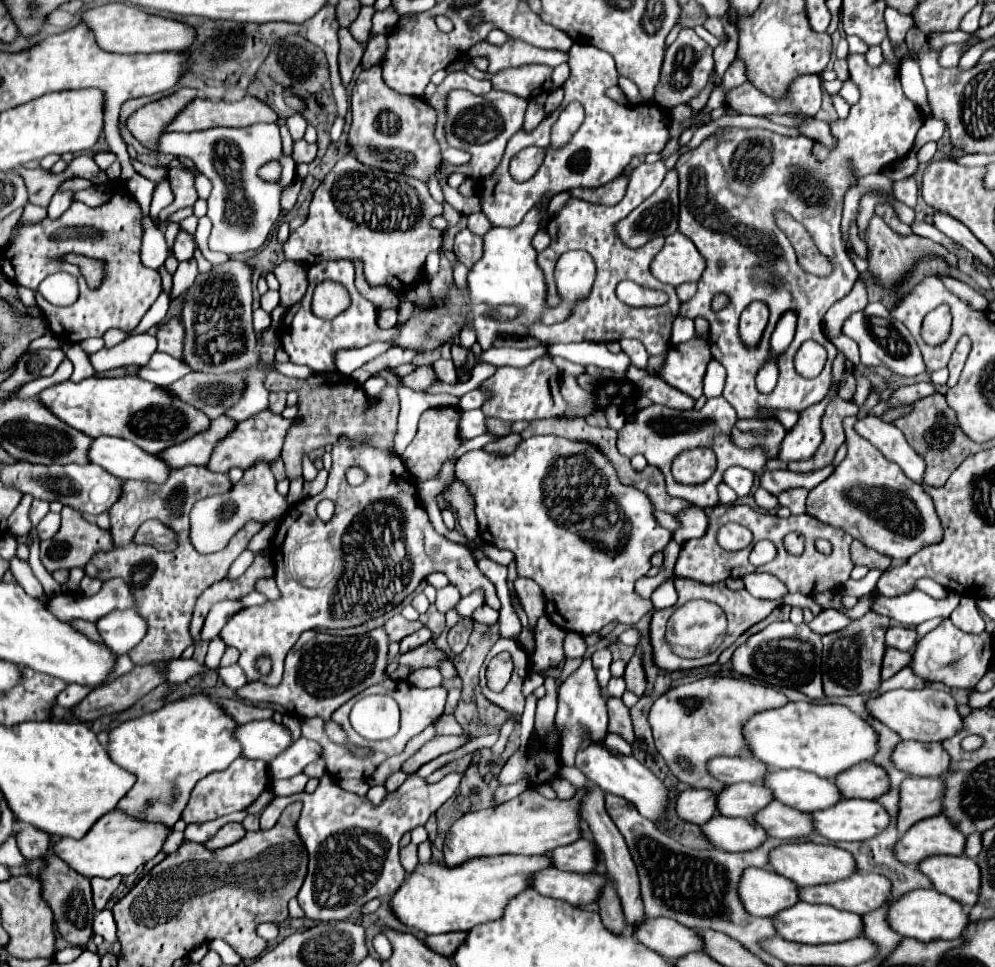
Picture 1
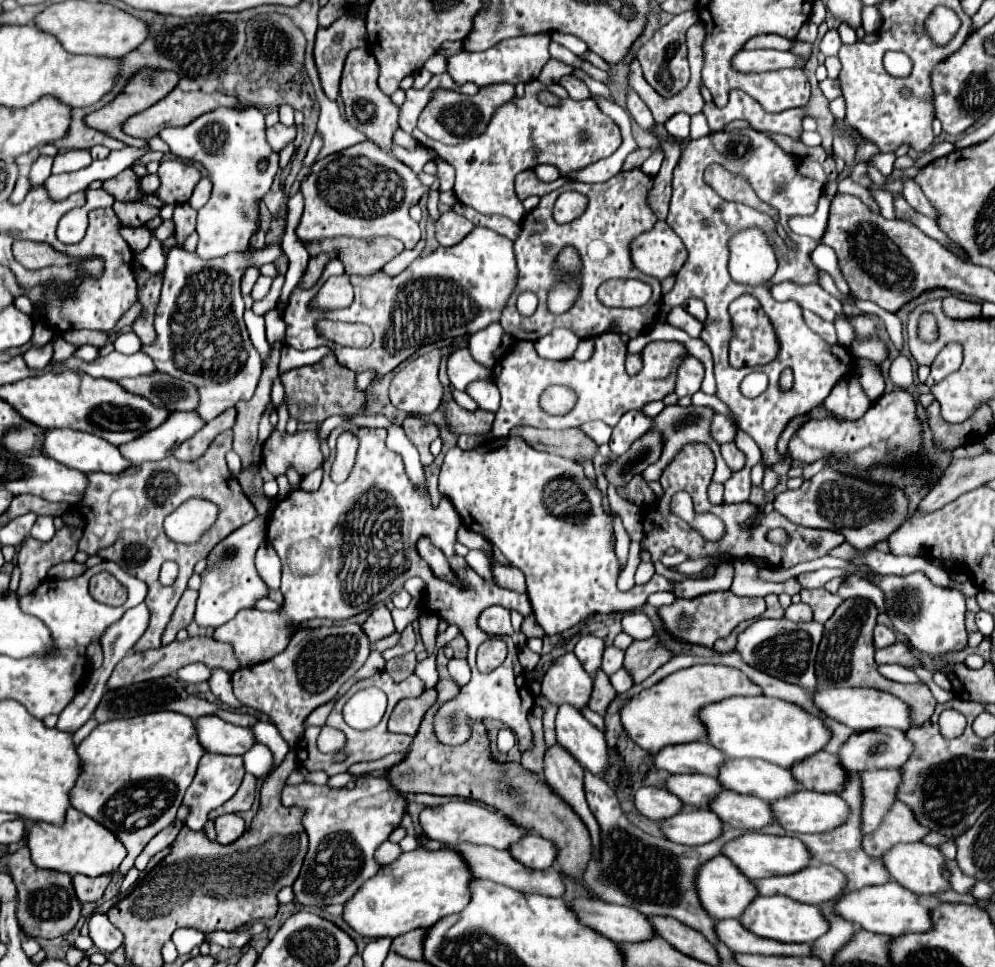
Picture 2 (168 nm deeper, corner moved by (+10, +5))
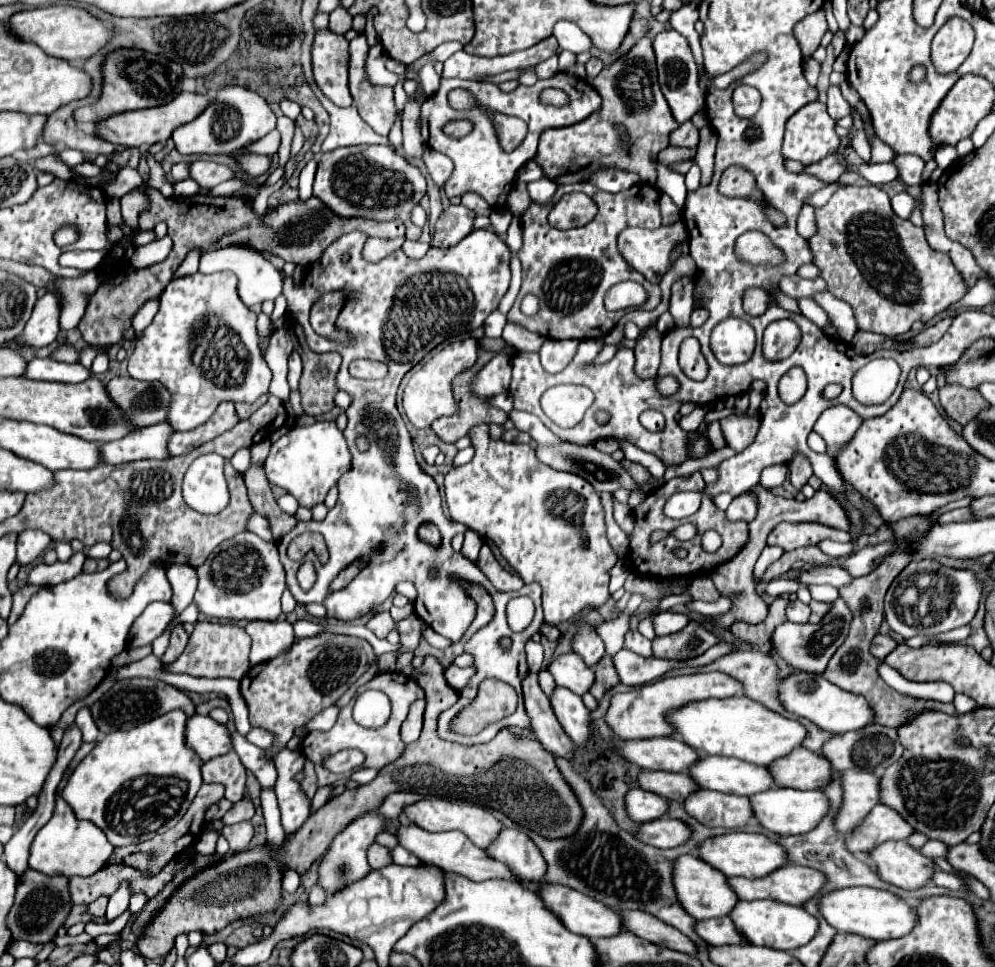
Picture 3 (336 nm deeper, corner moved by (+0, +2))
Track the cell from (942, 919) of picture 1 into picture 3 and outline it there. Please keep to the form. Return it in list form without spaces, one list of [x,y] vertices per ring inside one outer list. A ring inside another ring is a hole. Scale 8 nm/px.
[[[841,888],[831,890],[823,894],[817,902],[817,908],[821,916],[837,930],[837,932],[851,932],[859,934],[871,940],[889,940],[889,938],[901,938],[911,932],[915,924],[913,908],[897,898],[891,892],[875,890],[875,888]]]

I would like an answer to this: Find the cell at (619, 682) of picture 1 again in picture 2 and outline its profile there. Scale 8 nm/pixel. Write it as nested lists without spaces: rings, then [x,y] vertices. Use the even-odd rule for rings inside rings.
[[[607,647],[605,649],[605,653],[603,653],[603,665],[601,665],[601,669],[607,673],[607,675],[613,675],[613,673],[617,673],[617,669],[623,665],[623,651],[621,649],[617,649],[617,647]]]

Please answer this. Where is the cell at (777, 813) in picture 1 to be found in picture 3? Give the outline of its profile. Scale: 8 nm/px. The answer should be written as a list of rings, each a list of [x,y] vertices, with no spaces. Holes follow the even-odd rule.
[[[691,792],[683,800],[683,808],[689,816],[705,826],[723,826],[723,828],[741,828],[753,816],[749,800],[743,796],[724,794],[723,792]]]

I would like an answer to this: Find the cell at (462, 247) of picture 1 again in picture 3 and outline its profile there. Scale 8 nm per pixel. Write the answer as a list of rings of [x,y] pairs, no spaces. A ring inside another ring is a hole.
[[[463,204],[449,206],[443,210],[435,224],[435,234],[431,238],[431,246],[437,248],[449,248],[457,244],[461,238],[465,238],[473,230],[475,212],[465,208]]]

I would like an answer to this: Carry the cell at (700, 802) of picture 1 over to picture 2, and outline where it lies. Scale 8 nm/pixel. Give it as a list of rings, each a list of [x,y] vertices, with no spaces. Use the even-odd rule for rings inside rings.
[[[643,787],[635,795],[635,807],[649,819],[663,821],[667,817],[673,817],[681,813],[683,803],[679,797],[671,795],[667,789],[657,789],[657,787]]]

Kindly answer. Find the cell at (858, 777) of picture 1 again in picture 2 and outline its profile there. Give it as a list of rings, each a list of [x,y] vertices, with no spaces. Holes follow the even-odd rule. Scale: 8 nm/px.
[[[827,751],[817,753],[815,757],[807,757],[803,765],[795,765],[795,769],[791,771],[805,789],[817,793],[839,793],[839,789],[847,785],[845,767],[841,765],[837,755],[831,755]]]

